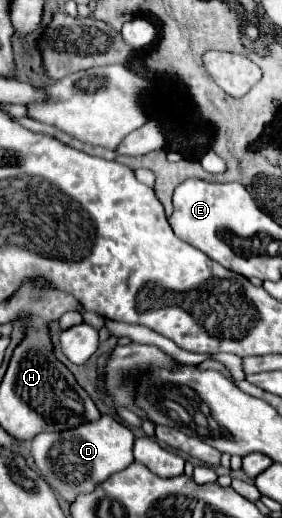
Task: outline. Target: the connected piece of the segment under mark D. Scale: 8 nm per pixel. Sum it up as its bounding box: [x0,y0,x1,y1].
[30,414,134,502]

